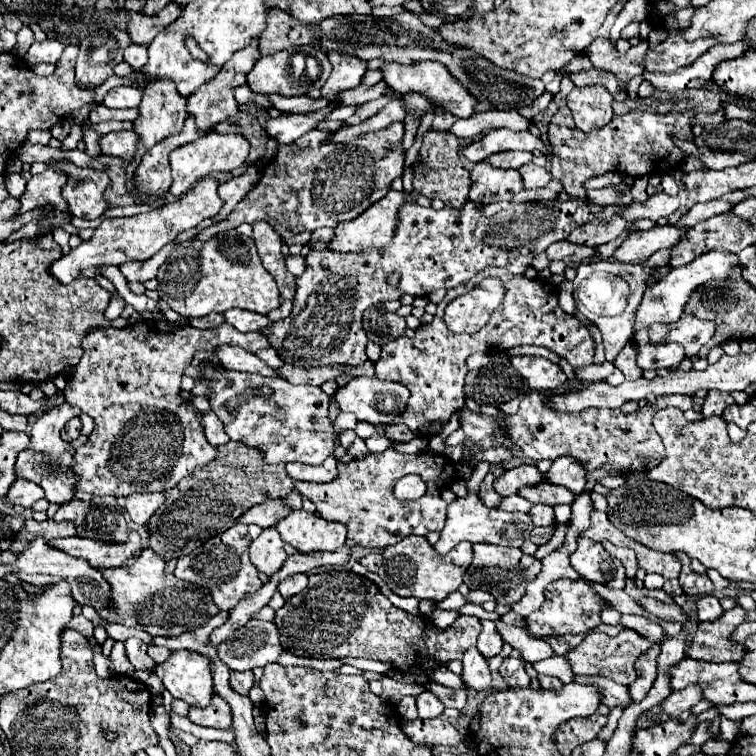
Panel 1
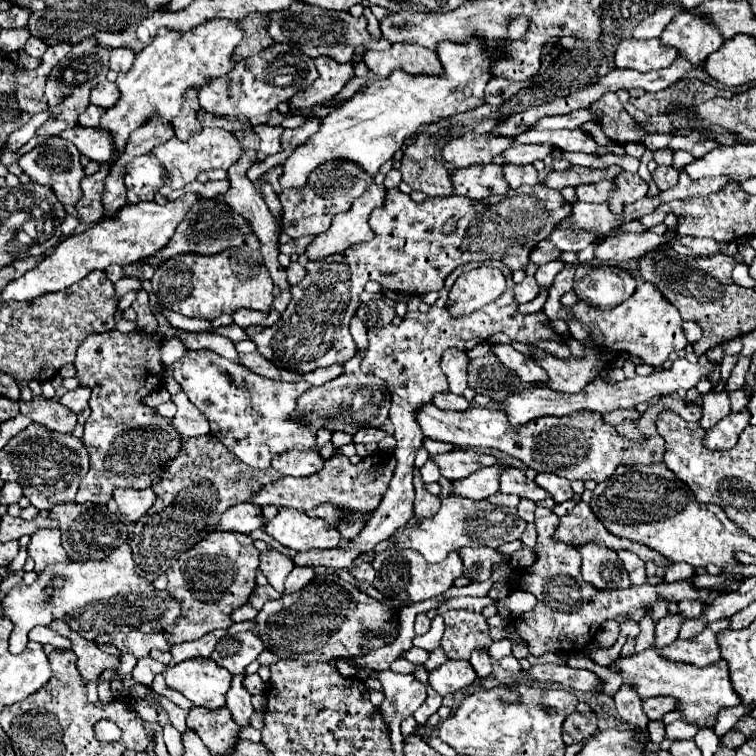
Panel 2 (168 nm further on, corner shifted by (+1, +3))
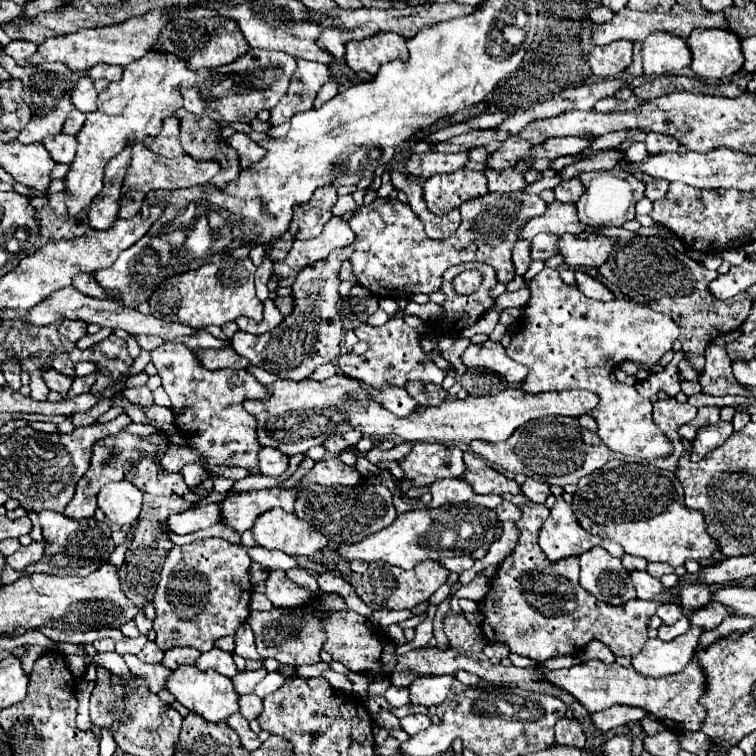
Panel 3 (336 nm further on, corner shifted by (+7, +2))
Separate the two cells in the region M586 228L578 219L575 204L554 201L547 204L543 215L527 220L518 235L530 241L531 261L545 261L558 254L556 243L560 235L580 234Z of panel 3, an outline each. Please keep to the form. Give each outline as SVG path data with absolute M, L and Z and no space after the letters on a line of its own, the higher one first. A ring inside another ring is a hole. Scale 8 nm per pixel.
M554 201L547 204L546 211L541 216L533 216L527 220L519 231L519 239L531 241L540 233L560 235L575 235L585 231L587 227L578 219L575 204Z
M540 233L540 235L534 236L530 241L531 261L545 261L551 258L551 256L556 256L558 254L556 246L558 240L559 237L550 233Z

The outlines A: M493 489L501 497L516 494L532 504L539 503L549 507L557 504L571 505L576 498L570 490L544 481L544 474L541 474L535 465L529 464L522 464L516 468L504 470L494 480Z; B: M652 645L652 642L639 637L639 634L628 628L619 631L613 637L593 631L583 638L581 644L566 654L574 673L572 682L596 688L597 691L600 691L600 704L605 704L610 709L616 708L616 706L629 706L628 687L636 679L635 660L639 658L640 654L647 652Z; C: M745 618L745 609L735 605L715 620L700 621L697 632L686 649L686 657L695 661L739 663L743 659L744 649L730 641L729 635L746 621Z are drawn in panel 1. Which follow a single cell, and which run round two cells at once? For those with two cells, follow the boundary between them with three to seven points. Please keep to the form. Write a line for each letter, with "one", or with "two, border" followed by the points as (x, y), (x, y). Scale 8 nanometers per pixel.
A: two, border (543, 481), (521, 486), (516, 493)
B: two, border (574, 675), (602, 675), (628, 686)
C: one

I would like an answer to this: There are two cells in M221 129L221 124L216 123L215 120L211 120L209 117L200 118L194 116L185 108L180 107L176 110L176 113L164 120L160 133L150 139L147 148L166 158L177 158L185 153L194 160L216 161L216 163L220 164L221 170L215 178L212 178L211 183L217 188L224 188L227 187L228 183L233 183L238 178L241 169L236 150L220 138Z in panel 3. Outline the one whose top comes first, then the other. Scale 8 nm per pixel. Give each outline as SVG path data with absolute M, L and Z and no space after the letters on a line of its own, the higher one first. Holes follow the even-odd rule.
M185 108L176 110L180 123L180 141L184 153L199 161L216 161L220 172L211 183L217 188L227 187L240 175L240 164L236 150L220 138L222 126L209 117L192 115Z
M173 113L168 119L164 120L160 133L150 139L147 148L159 156L177 158L184 153L179 134L180 123L176 114Z

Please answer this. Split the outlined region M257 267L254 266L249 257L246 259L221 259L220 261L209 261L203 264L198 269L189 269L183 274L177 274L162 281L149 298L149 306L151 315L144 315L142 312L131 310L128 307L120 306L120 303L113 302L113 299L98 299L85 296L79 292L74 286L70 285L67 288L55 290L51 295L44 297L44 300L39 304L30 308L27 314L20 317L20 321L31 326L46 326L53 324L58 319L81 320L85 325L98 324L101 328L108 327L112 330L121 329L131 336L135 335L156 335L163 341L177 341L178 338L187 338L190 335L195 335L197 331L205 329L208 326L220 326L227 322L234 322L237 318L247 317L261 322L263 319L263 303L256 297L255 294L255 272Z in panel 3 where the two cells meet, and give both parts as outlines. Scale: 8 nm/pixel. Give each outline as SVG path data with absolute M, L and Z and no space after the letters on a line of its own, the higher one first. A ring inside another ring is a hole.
M249 257L246 259L221 259L209 261L198 269L189 269L162 281L149 298L151 315L161 320L177 322L201 331L208 326L220 326L234 322L237 318L247 317L261 322L263 303L255 294L255 272Z
M72 285L55 290L51 295L44 297L44 300L40 301L39 304L30 308L26 315L20 317L20 321L31 326L46 326L53 324L58 319L81 320L84 321L85 325L98 324L101 328L107 326L112 330L121 329L133 337L135 335L156 335L163 341L177 341L178 338L187 338L197 332L189 326L161 320L161 318L153 315L146 316L137 309L131 310L128 307L120 306L120 303L113 302L113 299L90 298Z

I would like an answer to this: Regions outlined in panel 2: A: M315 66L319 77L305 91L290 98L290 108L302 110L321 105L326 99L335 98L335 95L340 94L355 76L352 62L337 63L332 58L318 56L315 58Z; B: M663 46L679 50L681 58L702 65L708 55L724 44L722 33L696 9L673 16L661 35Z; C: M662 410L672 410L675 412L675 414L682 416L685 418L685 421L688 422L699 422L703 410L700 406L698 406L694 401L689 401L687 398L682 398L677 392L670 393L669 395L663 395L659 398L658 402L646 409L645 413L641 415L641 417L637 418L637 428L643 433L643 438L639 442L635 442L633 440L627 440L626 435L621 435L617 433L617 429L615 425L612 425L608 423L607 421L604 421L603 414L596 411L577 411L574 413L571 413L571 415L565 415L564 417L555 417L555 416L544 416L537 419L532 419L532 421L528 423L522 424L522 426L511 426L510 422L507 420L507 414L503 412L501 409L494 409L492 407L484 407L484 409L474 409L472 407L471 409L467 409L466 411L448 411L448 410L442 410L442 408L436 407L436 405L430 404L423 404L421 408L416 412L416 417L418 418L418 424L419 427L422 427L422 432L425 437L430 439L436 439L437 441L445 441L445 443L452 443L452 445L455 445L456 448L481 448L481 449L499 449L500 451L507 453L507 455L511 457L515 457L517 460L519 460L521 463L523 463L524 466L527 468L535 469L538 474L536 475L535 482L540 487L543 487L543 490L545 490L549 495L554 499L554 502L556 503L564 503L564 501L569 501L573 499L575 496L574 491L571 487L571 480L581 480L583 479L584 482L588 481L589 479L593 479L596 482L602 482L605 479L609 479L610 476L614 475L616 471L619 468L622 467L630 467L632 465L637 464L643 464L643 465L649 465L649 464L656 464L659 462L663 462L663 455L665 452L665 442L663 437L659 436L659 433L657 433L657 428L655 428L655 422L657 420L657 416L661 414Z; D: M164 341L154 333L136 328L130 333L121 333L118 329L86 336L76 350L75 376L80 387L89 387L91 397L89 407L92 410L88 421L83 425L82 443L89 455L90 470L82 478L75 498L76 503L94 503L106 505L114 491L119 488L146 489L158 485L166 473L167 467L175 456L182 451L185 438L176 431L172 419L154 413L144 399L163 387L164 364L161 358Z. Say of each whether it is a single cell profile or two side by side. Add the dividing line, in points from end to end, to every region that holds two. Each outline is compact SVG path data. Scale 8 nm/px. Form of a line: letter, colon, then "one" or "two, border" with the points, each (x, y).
A: one
B: one
C: two, border (538, 472), (555, 473), (570, 480)
D: one

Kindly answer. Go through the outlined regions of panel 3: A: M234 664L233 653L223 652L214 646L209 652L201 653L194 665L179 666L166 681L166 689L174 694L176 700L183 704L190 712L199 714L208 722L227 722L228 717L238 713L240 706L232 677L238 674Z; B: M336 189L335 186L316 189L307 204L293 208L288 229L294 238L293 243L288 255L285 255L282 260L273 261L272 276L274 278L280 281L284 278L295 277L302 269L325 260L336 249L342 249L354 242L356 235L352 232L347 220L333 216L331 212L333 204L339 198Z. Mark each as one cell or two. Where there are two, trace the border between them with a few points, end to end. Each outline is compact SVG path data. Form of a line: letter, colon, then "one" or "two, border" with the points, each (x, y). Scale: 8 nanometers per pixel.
A: two, border (192, 665), (203, 670), (215, 669), (231, 679)
B: two, border (333, 216), (323, 225), (318, 235), (308, 239), (293, 240)

